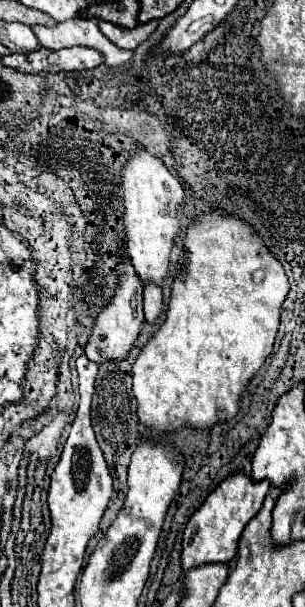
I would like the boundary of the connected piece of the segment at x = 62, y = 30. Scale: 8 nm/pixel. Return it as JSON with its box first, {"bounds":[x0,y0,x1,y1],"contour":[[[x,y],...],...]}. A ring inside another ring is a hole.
{"bounds":[32,17,132,67],"contour":[[[92,17],[66,19],[66,21],[56,23],[54,27],[32,25],[32,31],[38,37],[40,45],[46,49],[52,49],[52,51],[64,49],[64,47],[74,47],[74,45],[94,47],[100,53],[104,53],[104,57],[106,57],[104,63],[108,67],[118,67],[132,59],[132,51],[120,49],[110,39],[106,39],[102,35],[102,31],[98,29],[98,21]]]}

